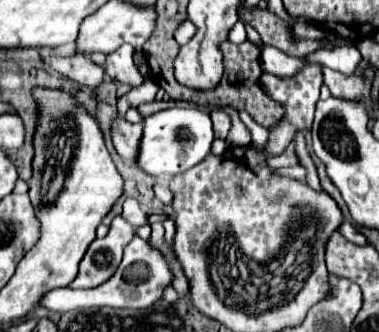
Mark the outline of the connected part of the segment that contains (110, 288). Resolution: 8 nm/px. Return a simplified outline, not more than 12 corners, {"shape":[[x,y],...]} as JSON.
{"shape":[[135,236],[117,272],[89,290],[55,288],[53,312],[103,306],[147,310],[171,272]]}

